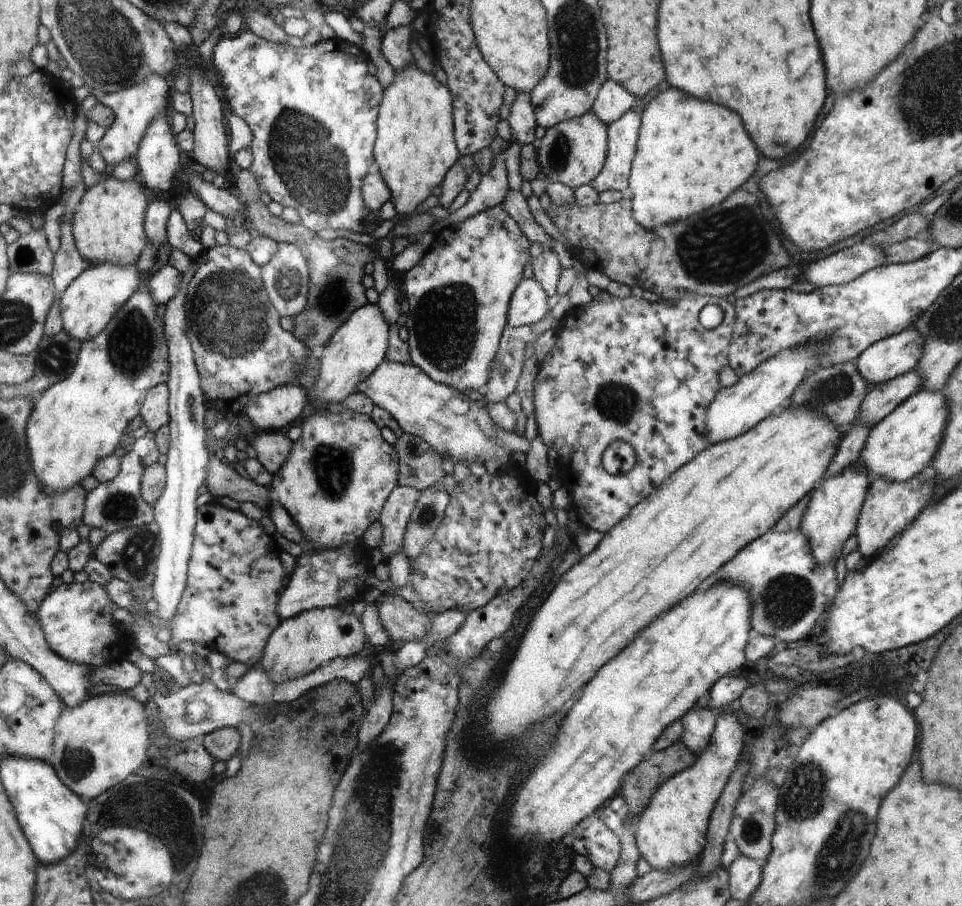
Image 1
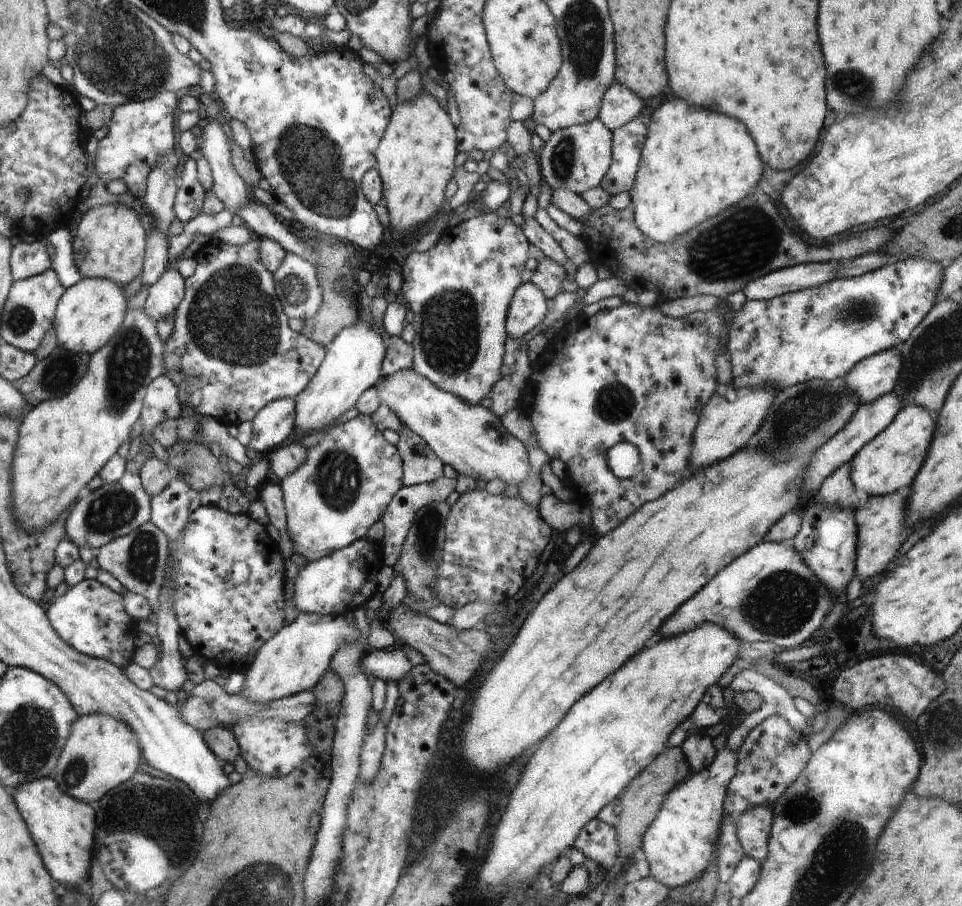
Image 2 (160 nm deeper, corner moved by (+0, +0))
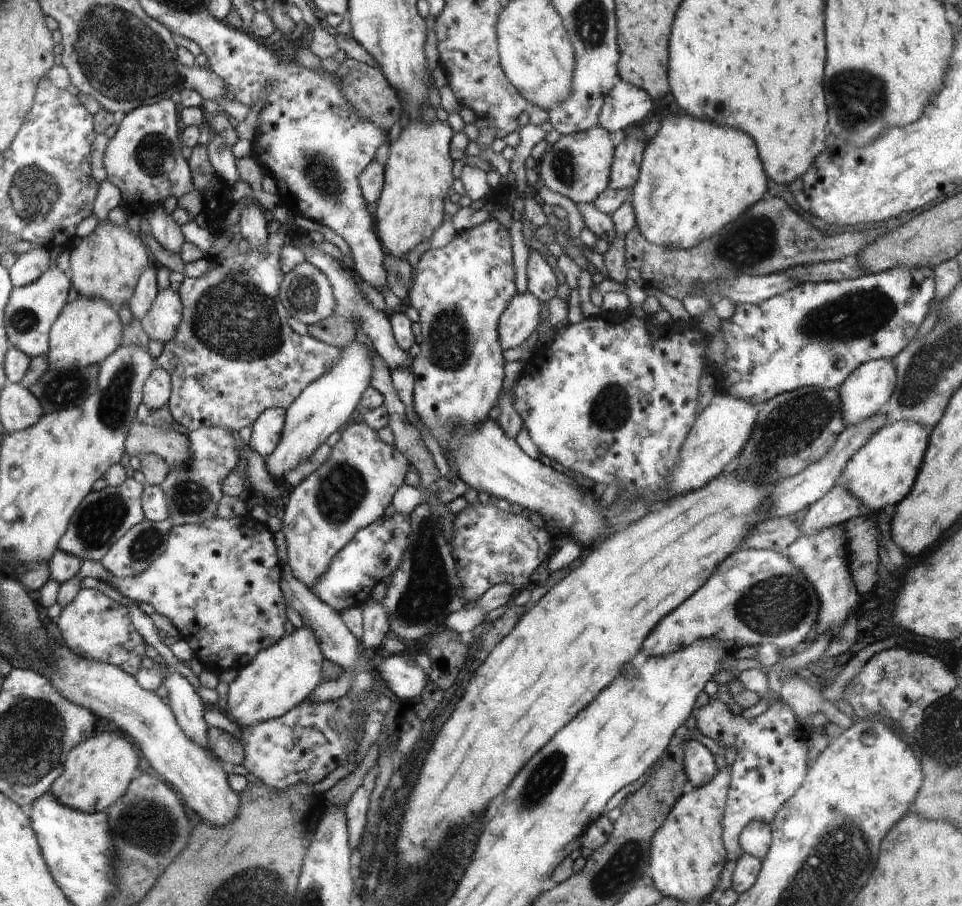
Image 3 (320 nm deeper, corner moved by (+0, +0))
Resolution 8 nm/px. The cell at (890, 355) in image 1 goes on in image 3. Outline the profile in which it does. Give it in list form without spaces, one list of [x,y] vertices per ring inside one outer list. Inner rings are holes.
[[[874,359],[863,362],[853,370],[838,388],[842,401],[845,428],[863,423],[885,409],[895,391],[897,372],[891,359]]]

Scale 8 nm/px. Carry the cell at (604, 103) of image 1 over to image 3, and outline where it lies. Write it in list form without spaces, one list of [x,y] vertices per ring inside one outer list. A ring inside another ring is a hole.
[[[619,80],[601,108],[599,125],[611,134],[638,126],[651,112],[653,101],[643,88]]]

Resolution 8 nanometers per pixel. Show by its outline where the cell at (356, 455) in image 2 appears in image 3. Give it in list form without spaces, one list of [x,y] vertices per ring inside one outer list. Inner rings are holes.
[[[364,421],[361,423],[358,422],[348,422],[348,428],[342,432],[338,442],[332,447],[332,452],[330,456],[326,456],[326,460],[322,462],[321,466],[316,468],[312,474],[306,476],[304,480],[298,486],[294,486],[288,489],[289,496],[285,501],[285,510],[284,510],[284,520],[283,520],[283,531],[286,539],[287,554],[288,554],[288,564],[292,570],[292,574],[304,586],[307,586],[309,589],[314,588],[318,584],[318,580],[325,575],[326,571],[329,571],[330,563],[333,562],[334,558],[342,551],[354,538],[361,528],[368,527],[369,524],[376,523],[378,519],[382,518],[386,508],[390,506],[394,494],[398,488],[404,484],[404,476],[406,476],[406,471],[408,470],[409,462],[407,461],[406,456],[396,448],[394,445],[386,444],[380,440],[377,431],[371,429]]]

